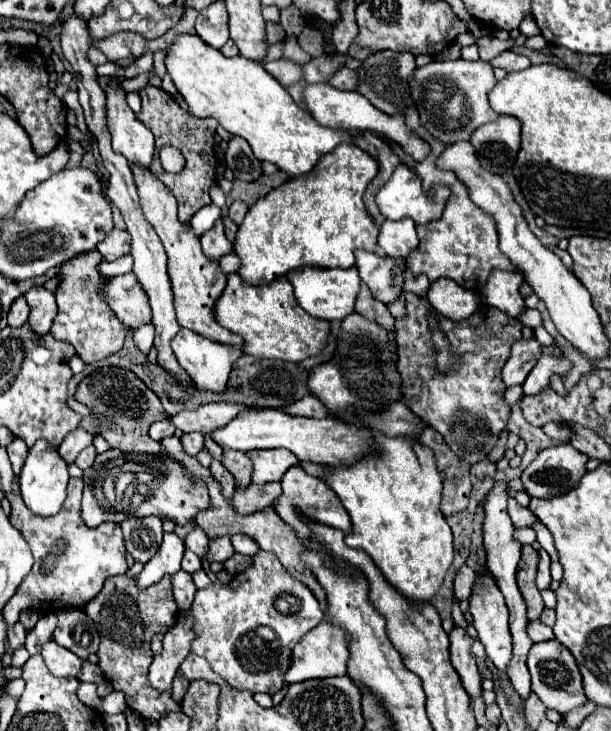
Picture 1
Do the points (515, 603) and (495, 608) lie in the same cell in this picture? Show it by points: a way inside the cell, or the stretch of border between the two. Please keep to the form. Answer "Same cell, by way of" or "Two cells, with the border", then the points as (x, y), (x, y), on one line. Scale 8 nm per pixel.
Two cells, with the border (487, 571), (492, 574), (499, 590), (503, 593), (510, 616), (509, 626), (513, 641), (513, 651), (506, 673)

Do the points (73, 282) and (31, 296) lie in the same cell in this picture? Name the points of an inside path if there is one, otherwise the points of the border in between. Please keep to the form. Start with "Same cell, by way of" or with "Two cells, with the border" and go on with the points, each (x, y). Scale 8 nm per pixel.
Two cells, with the border (50, 333), (51, 326), (55, 321), (56, 315), (58, 314), (58, 306), (56, 305), (56, 296), (54, 292)

